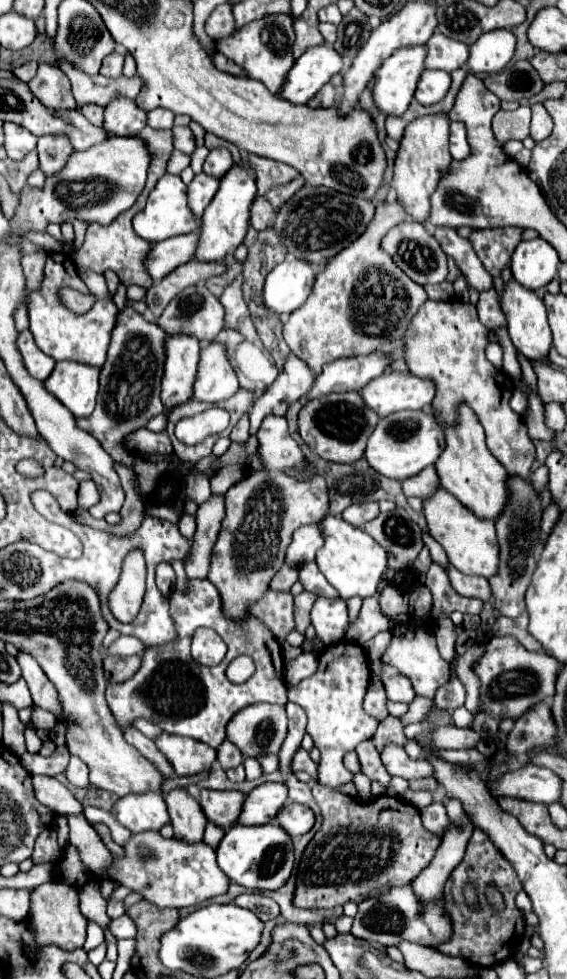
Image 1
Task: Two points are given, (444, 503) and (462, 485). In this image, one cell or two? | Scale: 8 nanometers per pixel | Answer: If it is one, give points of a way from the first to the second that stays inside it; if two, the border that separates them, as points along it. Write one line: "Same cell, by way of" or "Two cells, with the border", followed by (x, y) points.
Two cells, with the border (441, 487), (447, 490), (447, 493), (455, 496), (478, 518), (494, 522)

